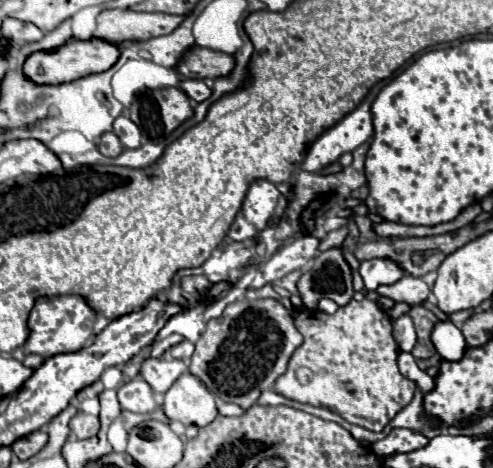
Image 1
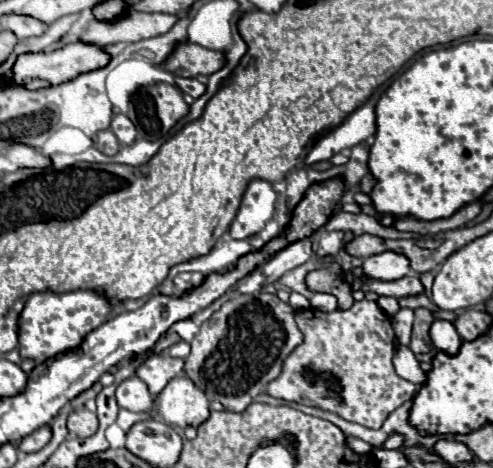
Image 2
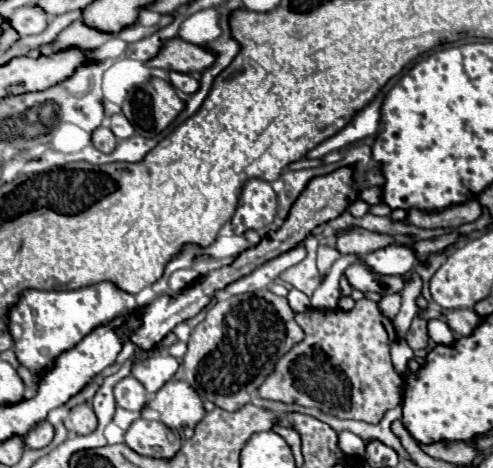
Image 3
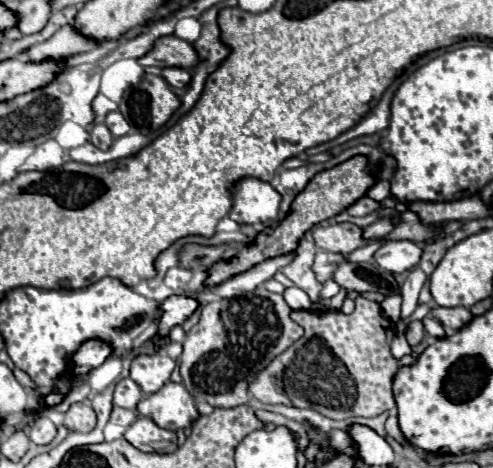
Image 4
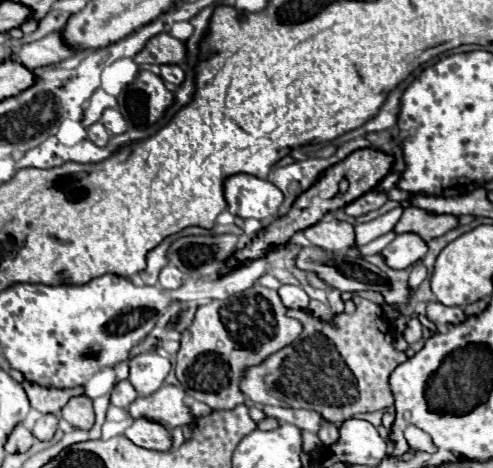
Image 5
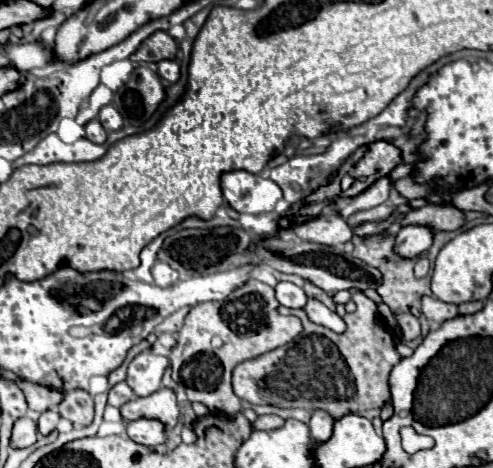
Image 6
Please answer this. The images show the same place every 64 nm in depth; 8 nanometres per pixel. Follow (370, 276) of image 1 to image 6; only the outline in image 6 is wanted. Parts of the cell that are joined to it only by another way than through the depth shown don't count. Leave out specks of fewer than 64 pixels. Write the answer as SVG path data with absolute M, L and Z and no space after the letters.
M408 224L398 232L396 238L396 252L404 258L414 258L426 252L432 244L434 230L422 224Z

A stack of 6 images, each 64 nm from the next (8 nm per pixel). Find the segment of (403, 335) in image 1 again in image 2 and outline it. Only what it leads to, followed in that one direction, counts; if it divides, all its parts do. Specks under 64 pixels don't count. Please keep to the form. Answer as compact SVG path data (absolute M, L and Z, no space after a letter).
M400 308L396 316L392 316L392 328L396 332L396 338L400 344L408 344L412 334L412 322L414 322L414 310L412 308Z

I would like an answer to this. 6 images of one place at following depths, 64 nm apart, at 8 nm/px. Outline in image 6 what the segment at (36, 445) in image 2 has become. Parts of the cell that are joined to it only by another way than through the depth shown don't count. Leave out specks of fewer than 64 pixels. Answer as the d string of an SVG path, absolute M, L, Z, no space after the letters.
M46 410L46 412L42 412L42 416L40 416L40 420L38 420L38 430L40 430L40 434L50 434L50 432L56 428L58 420L60 420L60 414L58 414L56 410Z

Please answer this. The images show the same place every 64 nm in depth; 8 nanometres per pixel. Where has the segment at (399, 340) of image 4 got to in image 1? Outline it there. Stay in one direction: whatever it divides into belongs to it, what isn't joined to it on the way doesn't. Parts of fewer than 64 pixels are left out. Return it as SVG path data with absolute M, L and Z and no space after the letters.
M400 351L398 354L398 370L400 370L400 374L406 376L408 380L416 382L416 384L422 388L422 392L430 392L430 390L432 390L434 380L432 380L424 370L418 368L416 358L414 358L410 352Z

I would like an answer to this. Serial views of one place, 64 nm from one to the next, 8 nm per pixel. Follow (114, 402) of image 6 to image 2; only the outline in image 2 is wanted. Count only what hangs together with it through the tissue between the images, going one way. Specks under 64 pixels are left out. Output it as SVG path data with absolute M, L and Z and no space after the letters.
M138 376L126 378L124 382L118 384L116 400L120 408L126 408L130 412L148 412L154 404L148 386Z

